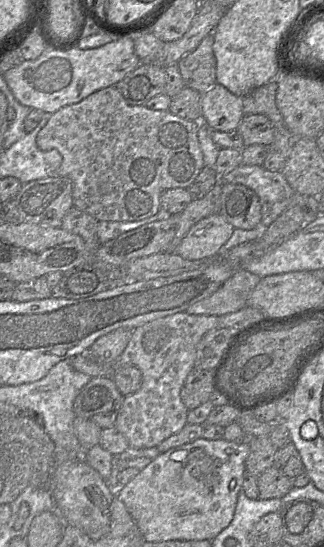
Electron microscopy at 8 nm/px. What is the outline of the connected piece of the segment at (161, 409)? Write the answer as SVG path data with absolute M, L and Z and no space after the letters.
M179 312L168 315L131 331L130 339L115 362L98 364L87 354L70 359L72 367L90 377L112 376L117 367L134 365L142 373L141 387L123 397L115 427L134 448L157 447L187 424L188 409L182 402L180 390L190 371L195 368L196 346L205 333L219 326L219 317Z

